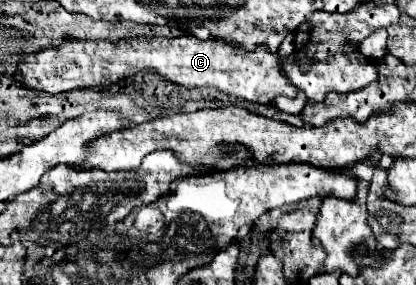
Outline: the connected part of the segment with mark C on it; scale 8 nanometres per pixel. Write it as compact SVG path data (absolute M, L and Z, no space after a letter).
M176 37L176 39L122 39L118 43L112 41L64 41L60 49L44 49L34 55L26 55L20 65L16 77L22 79L28 87L44 89L50 93L70 91L78 87L106 87L108 83L116 83L118 79L132 77L136 71L154 71L184 85L192 87L214 87L228 95L236 95L248 101L272 103L278 95L294 97L296 87L290 85L278 67L278 57L266 47L260 47L248 53L242 47L230 45L224 39L208 39L202 41L198 37Z

